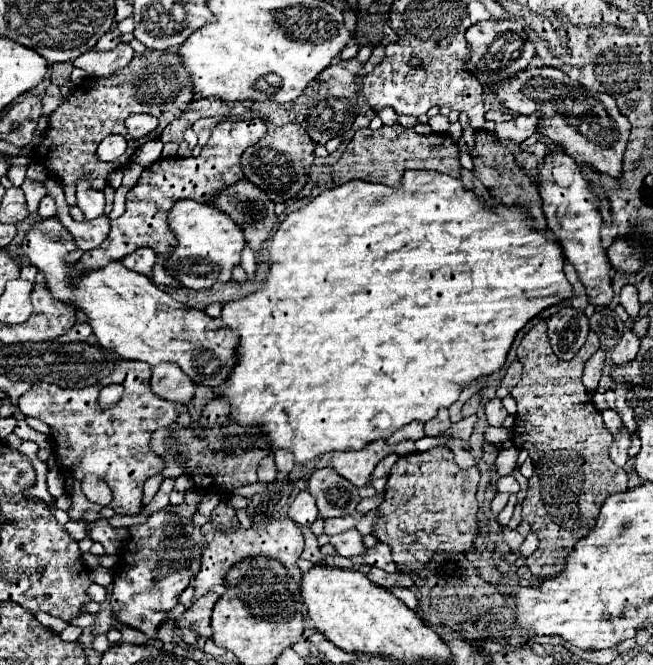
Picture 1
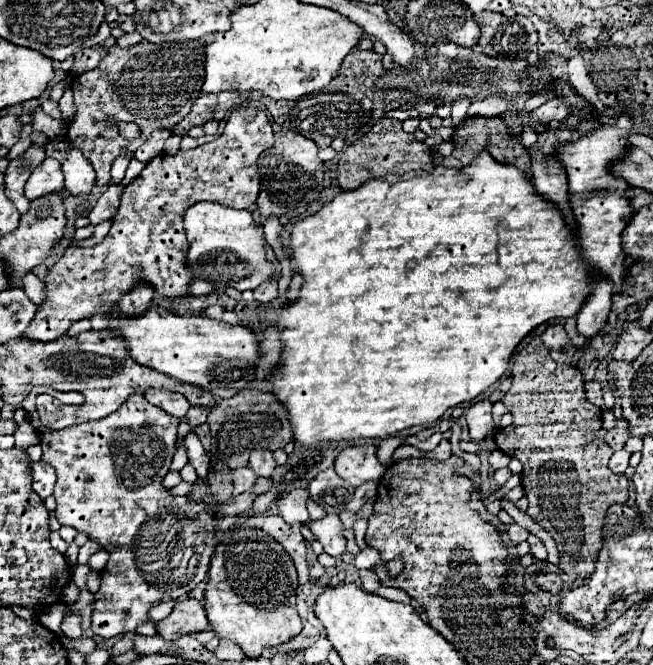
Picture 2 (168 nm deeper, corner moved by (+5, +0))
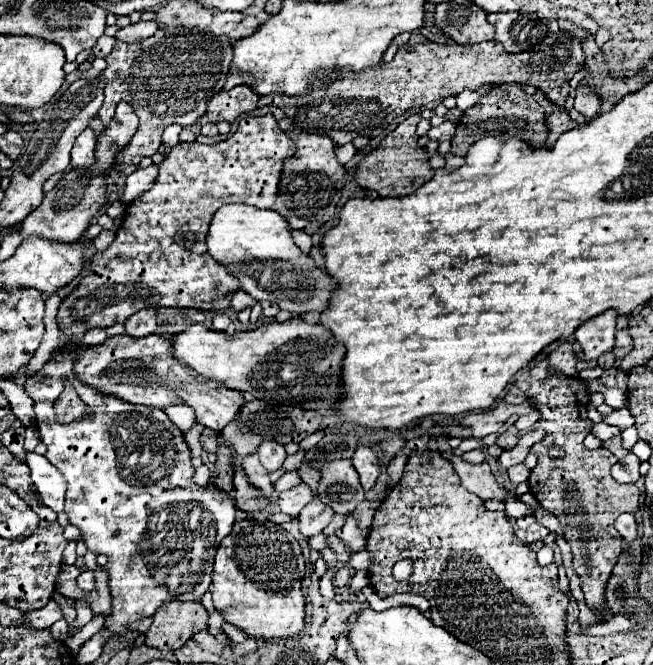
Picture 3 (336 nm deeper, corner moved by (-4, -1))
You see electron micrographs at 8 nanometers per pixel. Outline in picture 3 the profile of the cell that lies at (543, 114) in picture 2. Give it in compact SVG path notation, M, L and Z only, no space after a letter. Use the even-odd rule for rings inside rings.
M587 86L579 88L579 92L575 94L575 104L573 104L573 108L579 110L585 118L593 118L593 116L597 114L601 102L599 102L597 92L591 92L591 90L585 90L585 88L587 88Z

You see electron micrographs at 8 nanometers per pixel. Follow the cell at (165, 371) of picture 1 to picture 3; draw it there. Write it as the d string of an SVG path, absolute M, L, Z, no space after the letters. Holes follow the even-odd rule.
M173 404L173 406L167 406L165 408L165 414L169 416L169 420L173 424L177 424L177 428L181 428L183 432L187 432L193 424L195 424L195 416L193 416L193 410L185 404Z

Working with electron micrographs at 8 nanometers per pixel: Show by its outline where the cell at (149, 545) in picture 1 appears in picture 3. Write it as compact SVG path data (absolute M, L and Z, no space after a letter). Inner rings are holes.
M63 356L61 362L51 358L43 366L45 376L49 374L51 378L45 384L27 384L25 390L35 402L37 430L41 434L41 442L47 446L45 458L57 466L67 480L65 512L69 522L81 530L89 550L109 558L105 570L109 572L113 610L105 620L105 630L125 634L133 622L153 616L155 610L169 600L185 594L187 600L201 600L211 584L217 546L233 528L235 502L227 496L227 492L215 486L199 488L193 482L195 470L191 466L189 446L183 432L165 416L163 410L113 400L113 396L101 396L101 392L93 392L65 374L65 362L69 362L69 356ZM65 378L73 382L79 398L87 402L87 416L71 424L55 422L53 412L53 402L63 392Z

